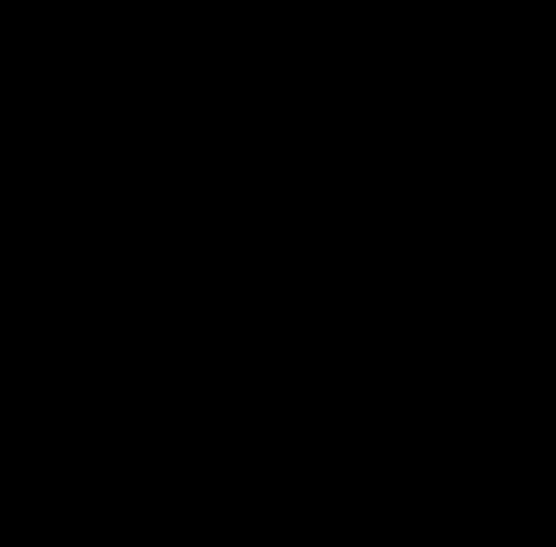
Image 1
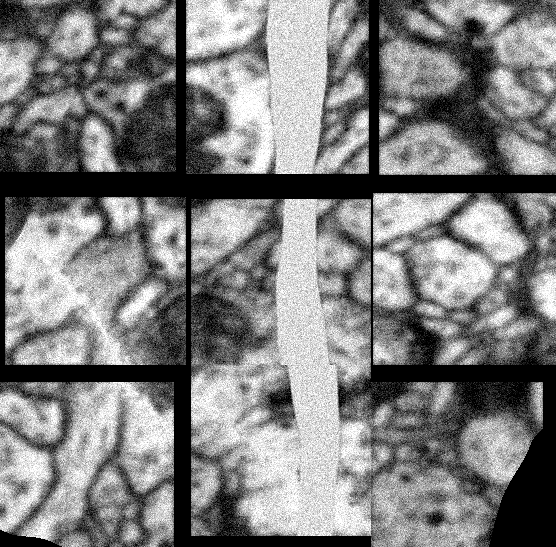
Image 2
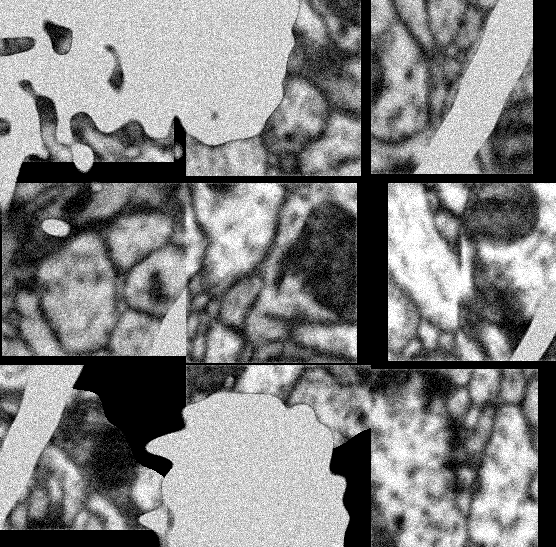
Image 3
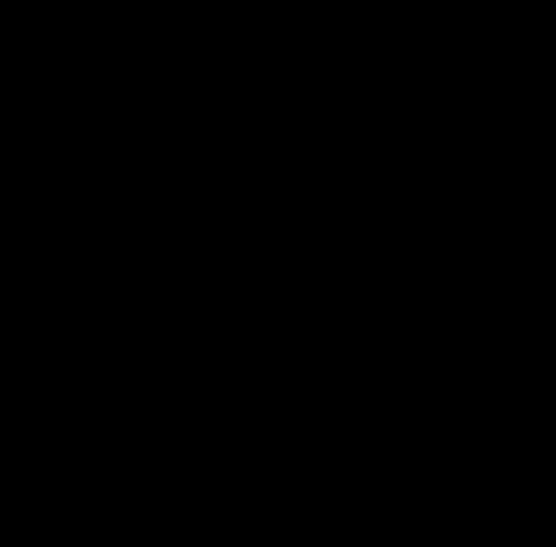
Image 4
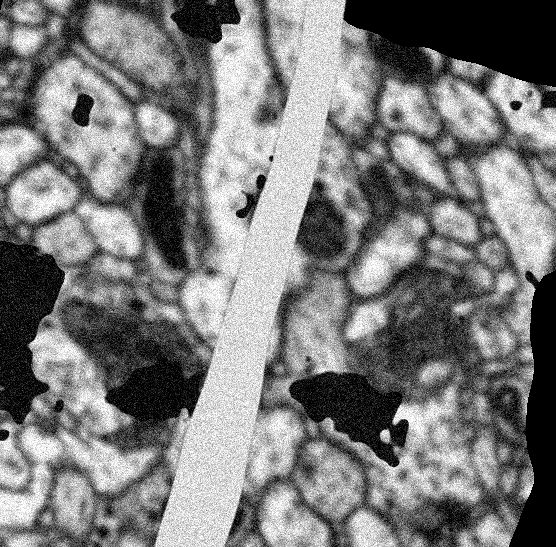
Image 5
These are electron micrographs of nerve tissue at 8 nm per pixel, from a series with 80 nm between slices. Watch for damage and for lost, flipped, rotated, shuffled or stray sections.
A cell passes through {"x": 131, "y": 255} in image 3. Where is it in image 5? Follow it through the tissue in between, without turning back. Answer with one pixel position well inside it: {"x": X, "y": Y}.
{"x": 1, "y": 151}

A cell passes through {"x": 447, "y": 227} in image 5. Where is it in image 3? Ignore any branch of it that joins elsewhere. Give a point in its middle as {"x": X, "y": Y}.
{"x": 222, "y": 343}

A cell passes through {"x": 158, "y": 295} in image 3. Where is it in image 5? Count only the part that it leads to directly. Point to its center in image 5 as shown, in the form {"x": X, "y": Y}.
{"x": 40, "y": 191}

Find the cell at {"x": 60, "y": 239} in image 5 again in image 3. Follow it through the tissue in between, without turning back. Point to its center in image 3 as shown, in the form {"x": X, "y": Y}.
{"x": 134, "y": 339}

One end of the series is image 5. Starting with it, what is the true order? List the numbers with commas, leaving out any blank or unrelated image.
5, 2, 3

